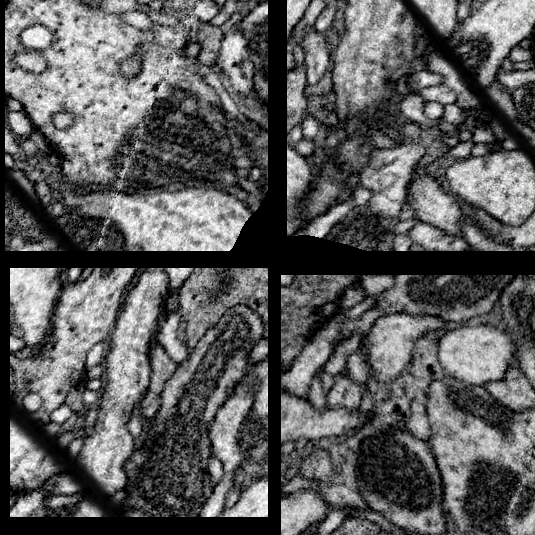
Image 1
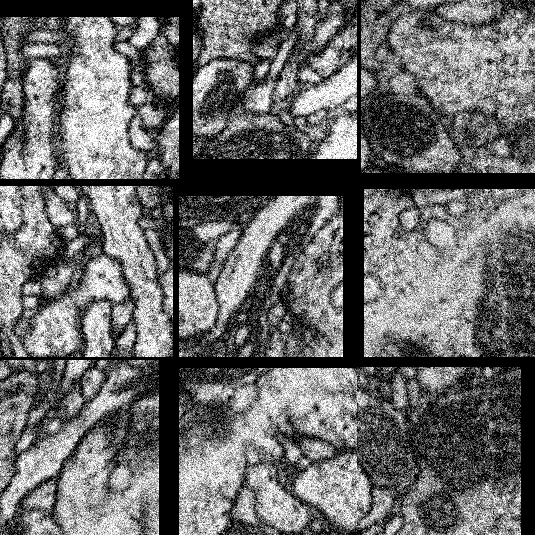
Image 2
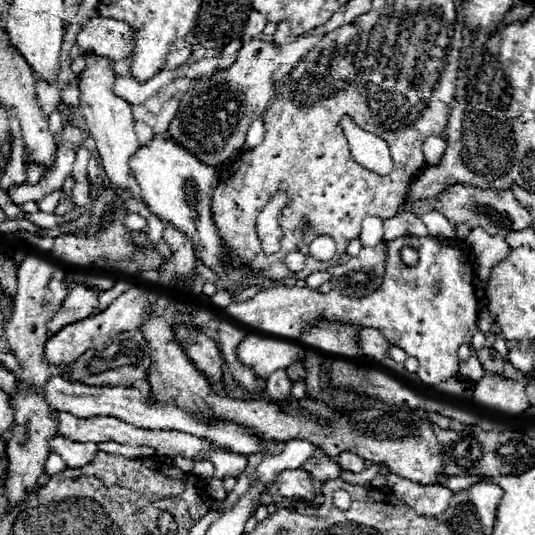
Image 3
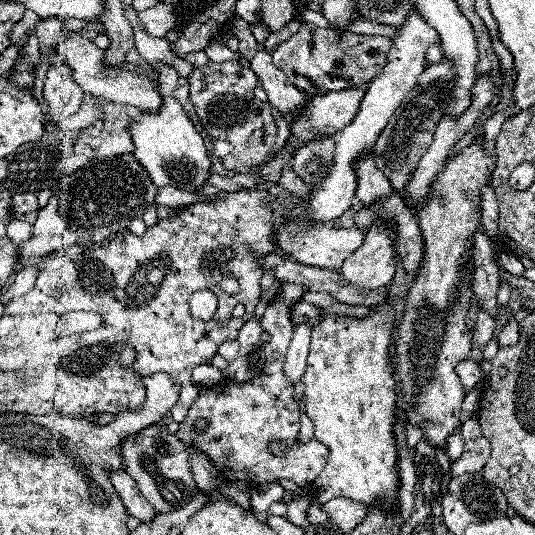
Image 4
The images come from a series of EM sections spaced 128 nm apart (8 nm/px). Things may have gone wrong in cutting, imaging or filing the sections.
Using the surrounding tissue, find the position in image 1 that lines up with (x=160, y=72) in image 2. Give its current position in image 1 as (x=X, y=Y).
(x=212, y=272)

